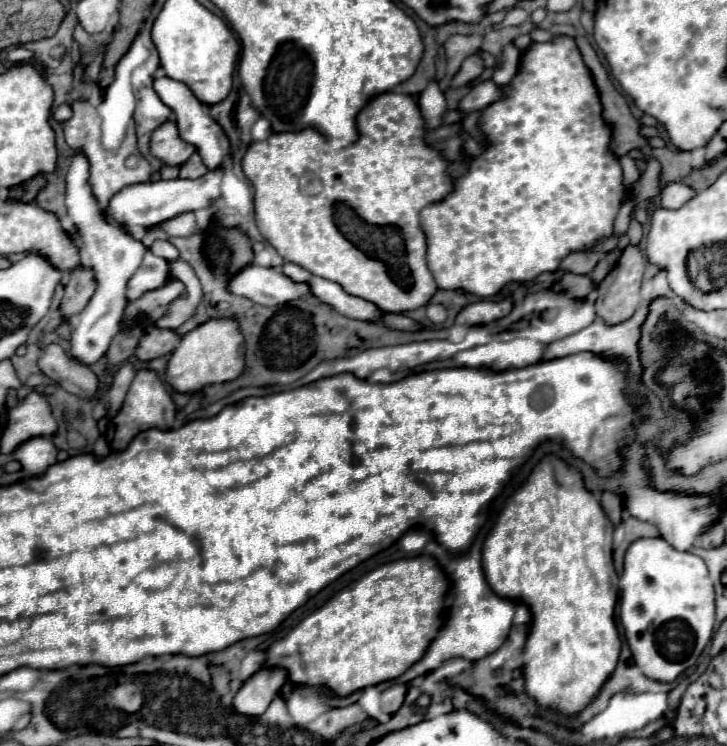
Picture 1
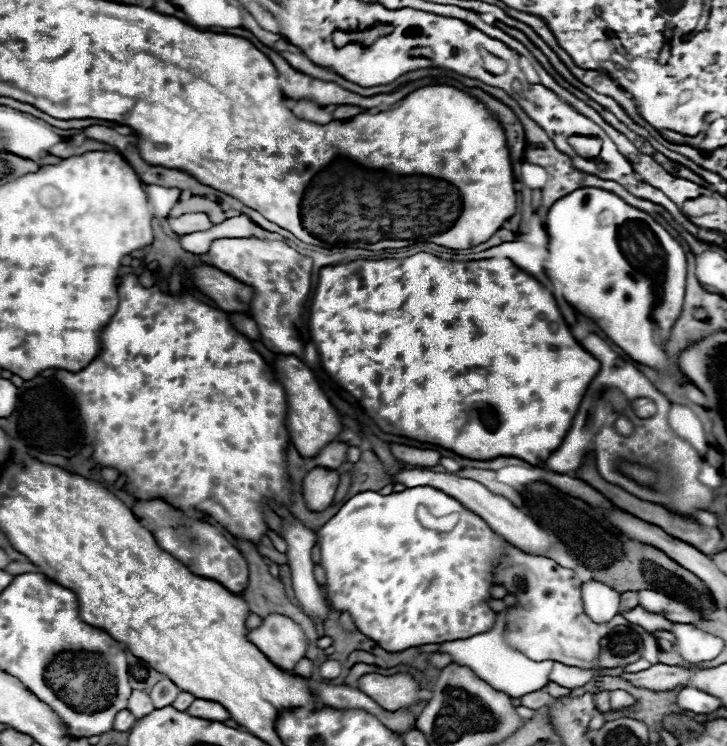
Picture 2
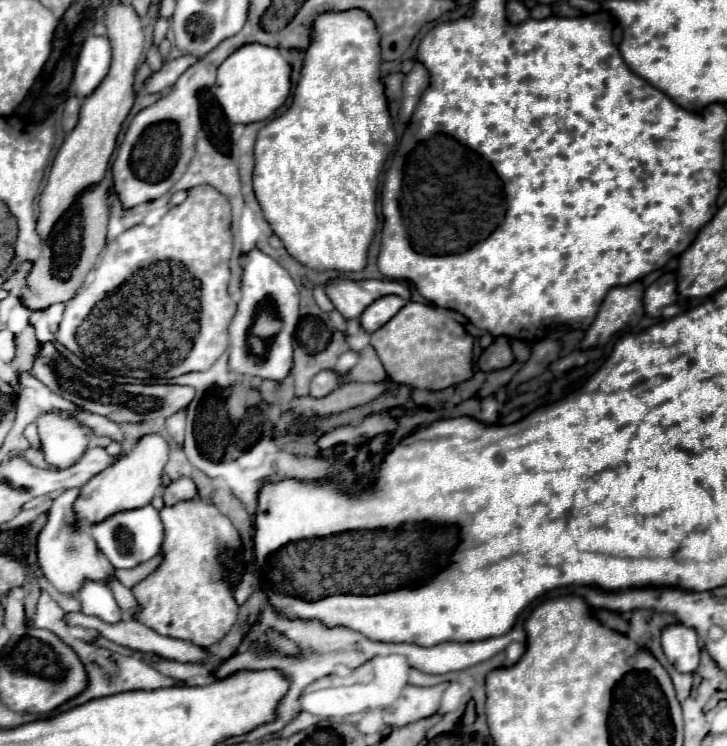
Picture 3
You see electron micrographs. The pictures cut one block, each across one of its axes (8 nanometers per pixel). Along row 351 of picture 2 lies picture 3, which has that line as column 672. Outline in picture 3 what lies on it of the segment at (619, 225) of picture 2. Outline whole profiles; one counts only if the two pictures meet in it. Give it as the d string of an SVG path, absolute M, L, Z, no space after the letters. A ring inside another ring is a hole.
M680 624L662 628L662 650L678 672L694 672L700 664L700 642L696 630Z

